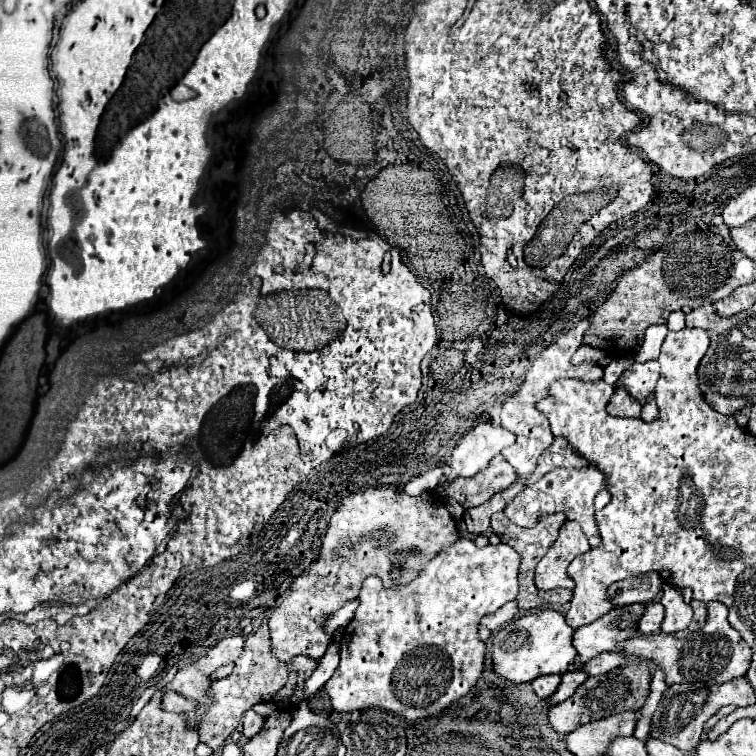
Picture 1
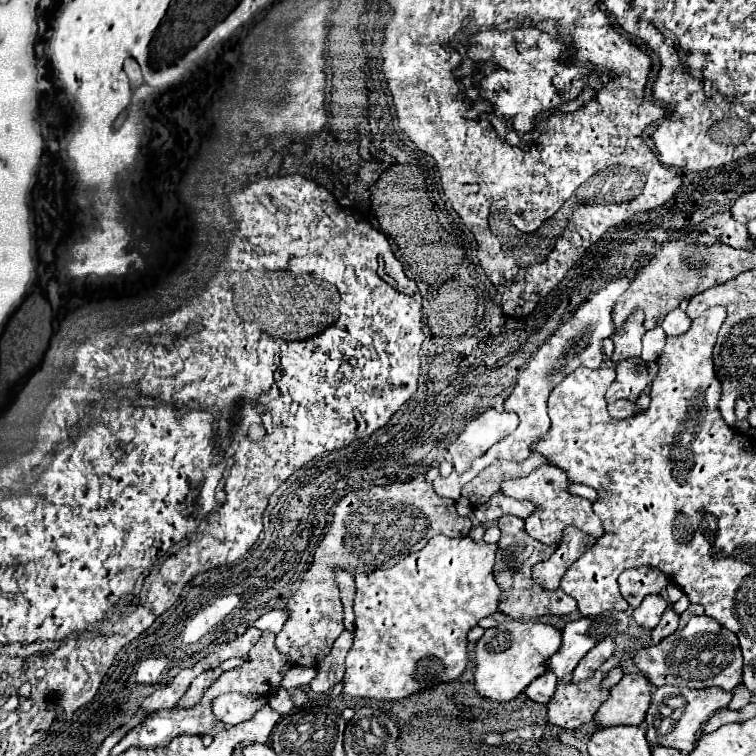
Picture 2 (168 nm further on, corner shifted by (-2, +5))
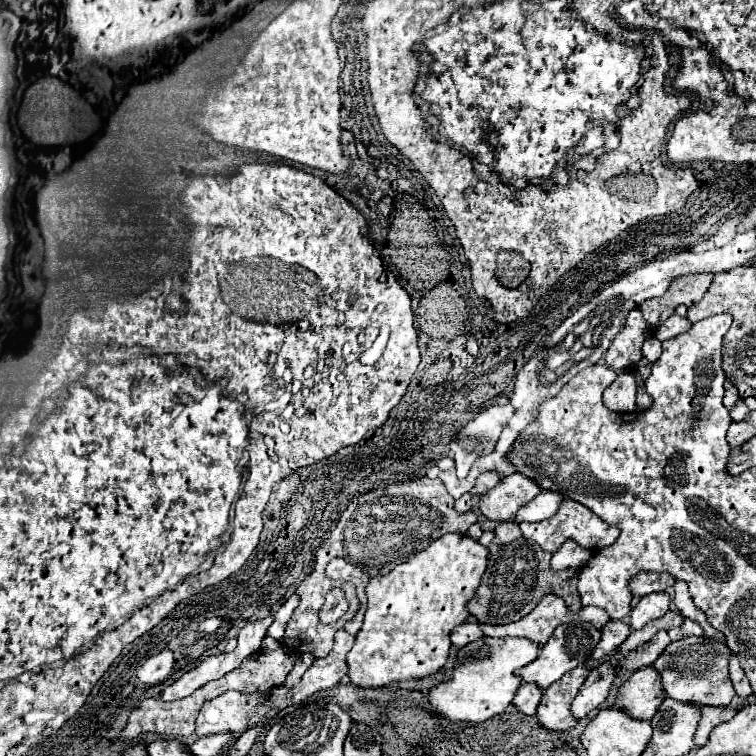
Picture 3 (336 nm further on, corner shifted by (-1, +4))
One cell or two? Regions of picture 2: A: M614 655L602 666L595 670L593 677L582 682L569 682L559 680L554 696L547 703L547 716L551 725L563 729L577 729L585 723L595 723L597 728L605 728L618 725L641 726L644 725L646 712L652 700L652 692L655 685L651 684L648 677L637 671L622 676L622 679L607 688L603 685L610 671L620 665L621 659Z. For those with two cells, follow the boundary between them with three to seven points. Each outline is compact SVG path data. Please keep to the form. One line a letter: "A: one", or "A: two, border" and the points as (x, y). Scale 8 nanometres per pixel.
A: two, border (610, 688), (609, 695), (597, 709), (592, 719), (593, 721)

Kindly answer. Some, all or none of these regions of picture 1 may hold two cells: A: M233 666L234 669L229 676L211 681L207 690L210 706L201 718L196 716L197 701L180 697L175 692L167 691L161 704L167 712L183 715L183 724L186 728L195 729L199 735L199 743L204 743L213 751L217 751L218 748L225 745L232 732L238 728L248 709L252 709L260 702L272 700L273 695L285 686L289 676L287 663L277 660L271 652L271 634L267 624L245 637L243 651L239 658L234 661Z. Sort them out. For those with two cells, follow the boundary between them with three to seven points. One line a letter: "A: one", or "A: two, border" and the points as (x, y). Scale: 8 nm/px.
A: one

